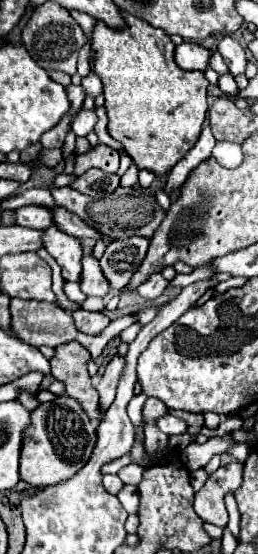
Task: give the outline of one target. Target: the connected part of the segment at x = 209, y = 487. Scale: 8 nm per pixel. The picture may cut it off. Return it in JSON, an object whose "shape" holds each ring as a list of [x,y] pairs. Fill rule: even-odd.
{"shape":[[[232,462],[228,466],[218,468],[206,484],[196,492],[194,510],[196,514],[210,524],[224,528],[228,524],[228,512],[224,506],[224,494],[228,490],[236,490],[242,484],[242,464]]]}

